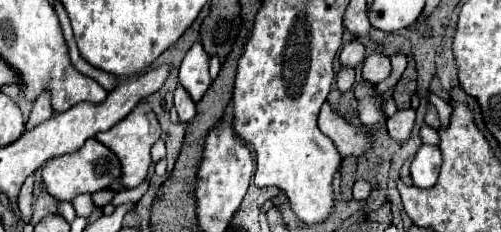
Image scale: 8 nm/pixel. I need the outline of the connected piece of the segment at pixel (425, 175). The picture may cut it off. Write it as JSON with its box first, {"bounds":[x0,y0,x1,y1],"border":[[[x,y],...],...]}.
{"bounds":[410,146,442,188],"border":[[[422,146],[410,166],[410,174],[414,180],[414,186],[418,188],[432,188],[438,180],[440,174],[440,164],[442,164],[442,156],[440,156],[440,148],[438,146]]]}

